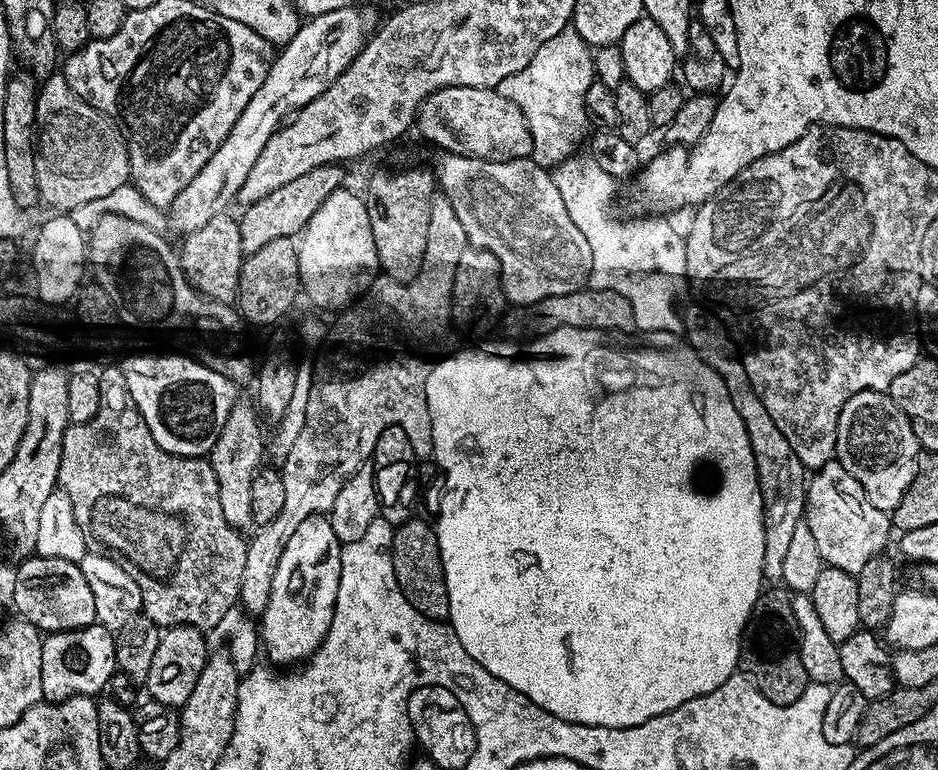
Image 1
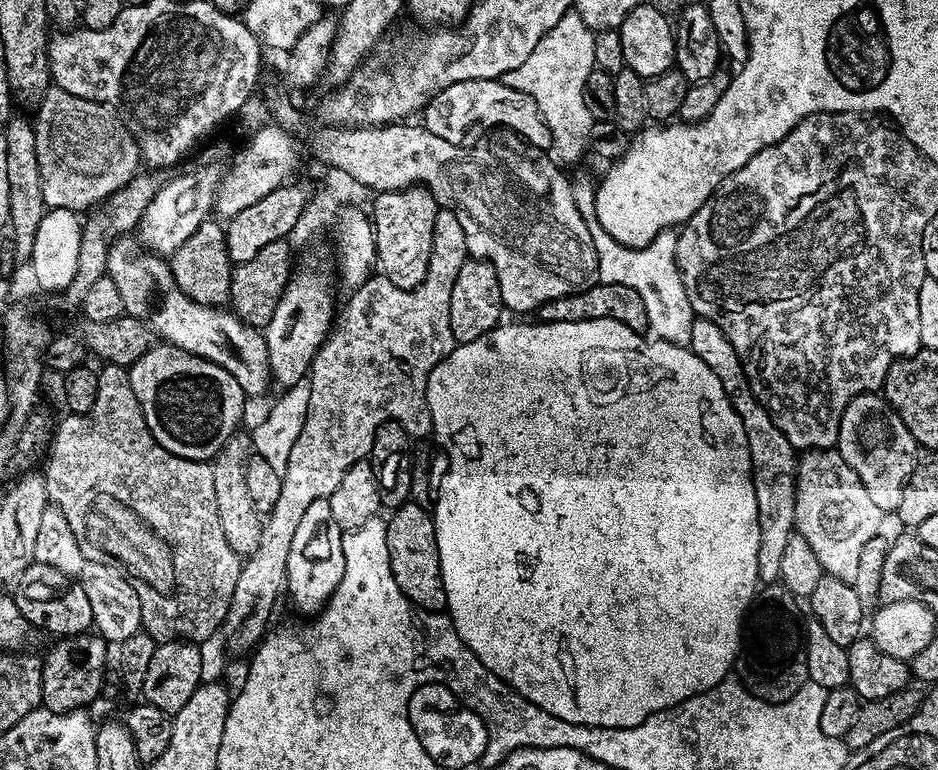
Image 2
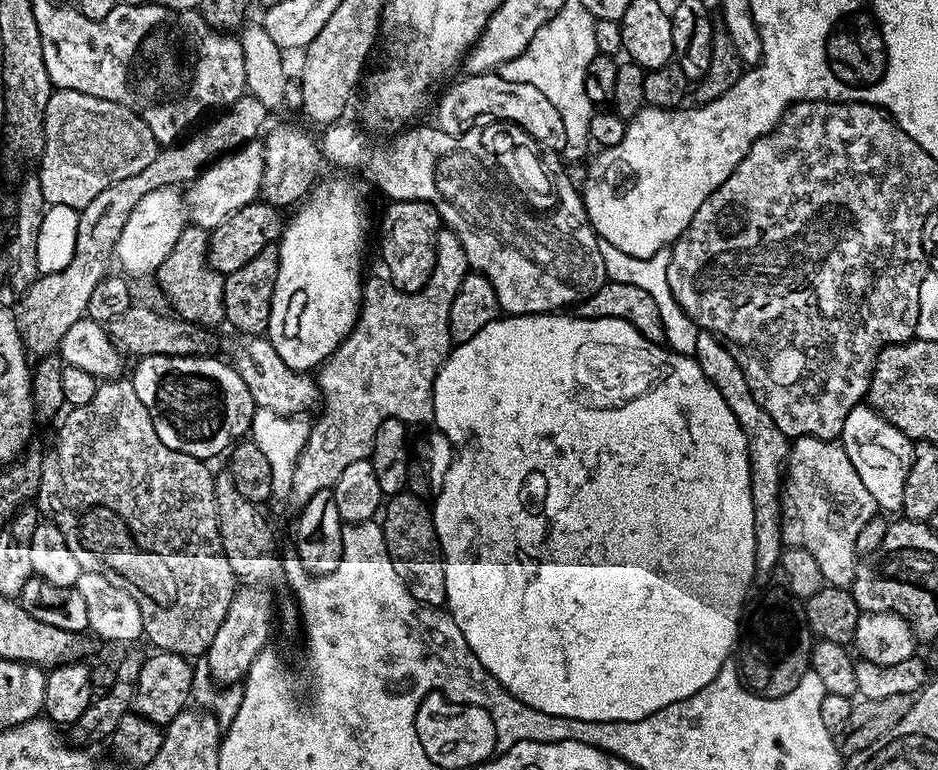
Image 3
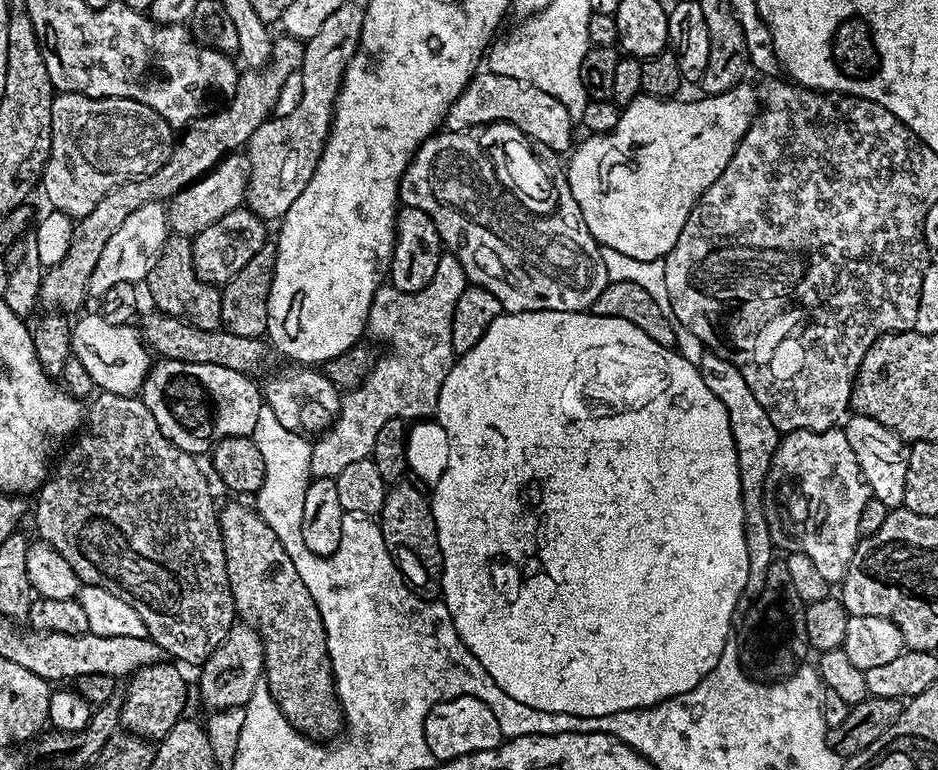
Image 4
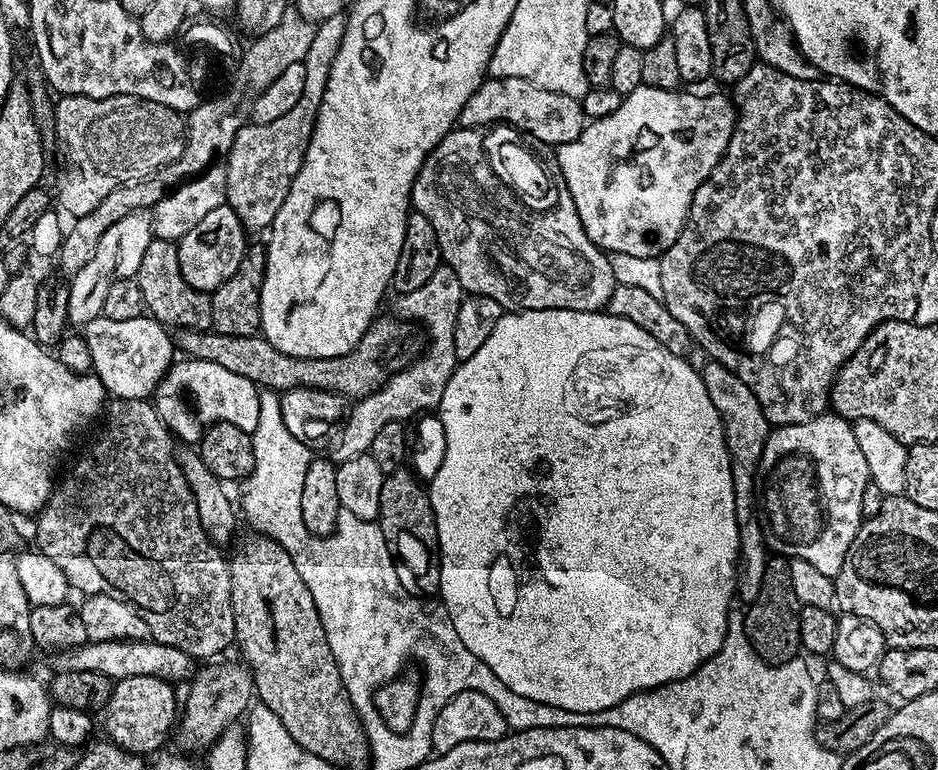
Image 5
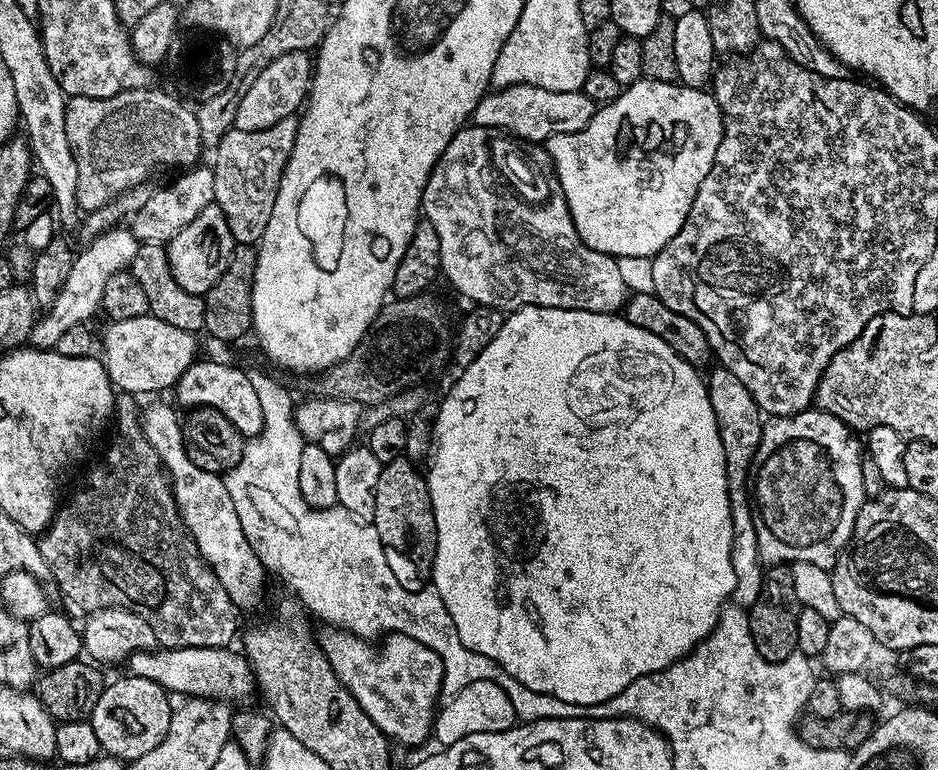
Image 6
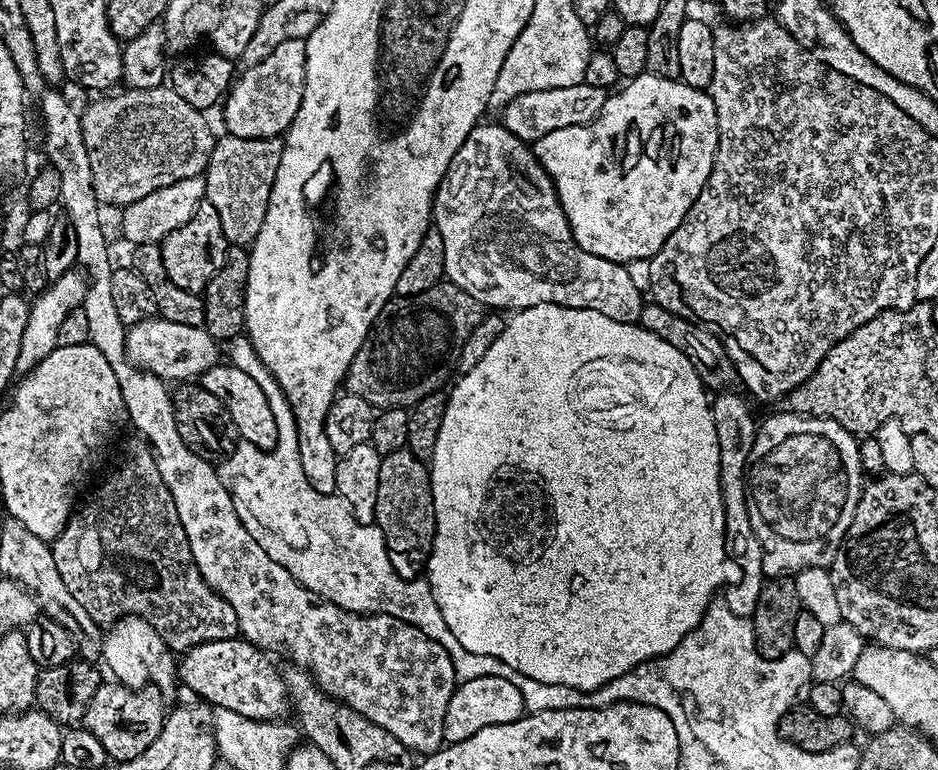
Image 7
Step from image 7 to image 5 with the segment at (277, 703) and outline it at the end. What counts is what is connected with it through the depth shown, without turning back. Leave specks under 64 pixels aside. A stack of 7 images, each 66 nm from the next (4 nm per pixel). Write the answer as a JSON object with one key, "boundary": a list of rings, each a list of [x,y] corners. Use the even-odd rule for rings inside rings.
{"boundary":[[[151,638],[147,640],[111,640],[110,642],[93,640],[77,648],[61,651],[57,656],[60,657],[57,658],[56,666],[54,666],[56,672],[98,670],[109,676],[114,682],[135,676],[154,676],[169,682],[184,679],[187,681],[194,672],[194,668],[192,670],[193,657],[187,656],[185,652],[174,646],[160,644]]]}

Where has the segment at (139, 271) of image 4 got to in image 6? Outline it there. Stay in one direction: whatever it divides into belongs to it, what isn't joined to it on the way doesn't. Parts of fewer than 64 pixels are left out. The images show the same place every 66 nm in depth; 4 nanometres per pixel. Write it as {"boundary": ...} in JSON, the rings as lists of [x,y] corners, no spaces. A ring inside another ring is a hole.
{"boundary":[[[113,226],[89,241],[90,246],[75,255],[65,285],[47,309],[36,321],[32,331],[31,345],[41,350],[55,349],[59,338],[74,325],[87,323],[101,309],[104,301],[106,283],[118,272],[131,267],[137,253],[139,240],[126,226]]]}

